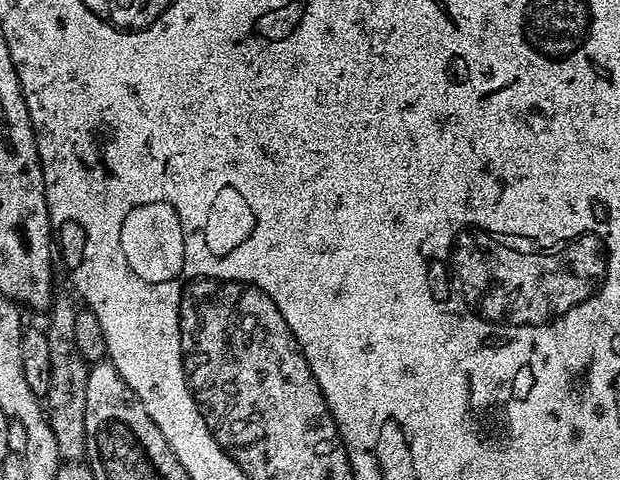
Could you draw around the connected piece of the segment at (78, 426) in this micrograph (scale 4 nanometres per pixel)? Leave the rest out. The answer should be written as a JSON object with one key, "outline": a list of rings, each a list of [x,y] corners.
{"outline":[[[56,297],[46,315],[45,333],[49,340],[49,392],[45,396],[45,413],[57,440],[60,459],[79,460],[87,453],[85,440],[85,388],[89,363],[77,352],[73,340],[76,307],[67,298]]]}

